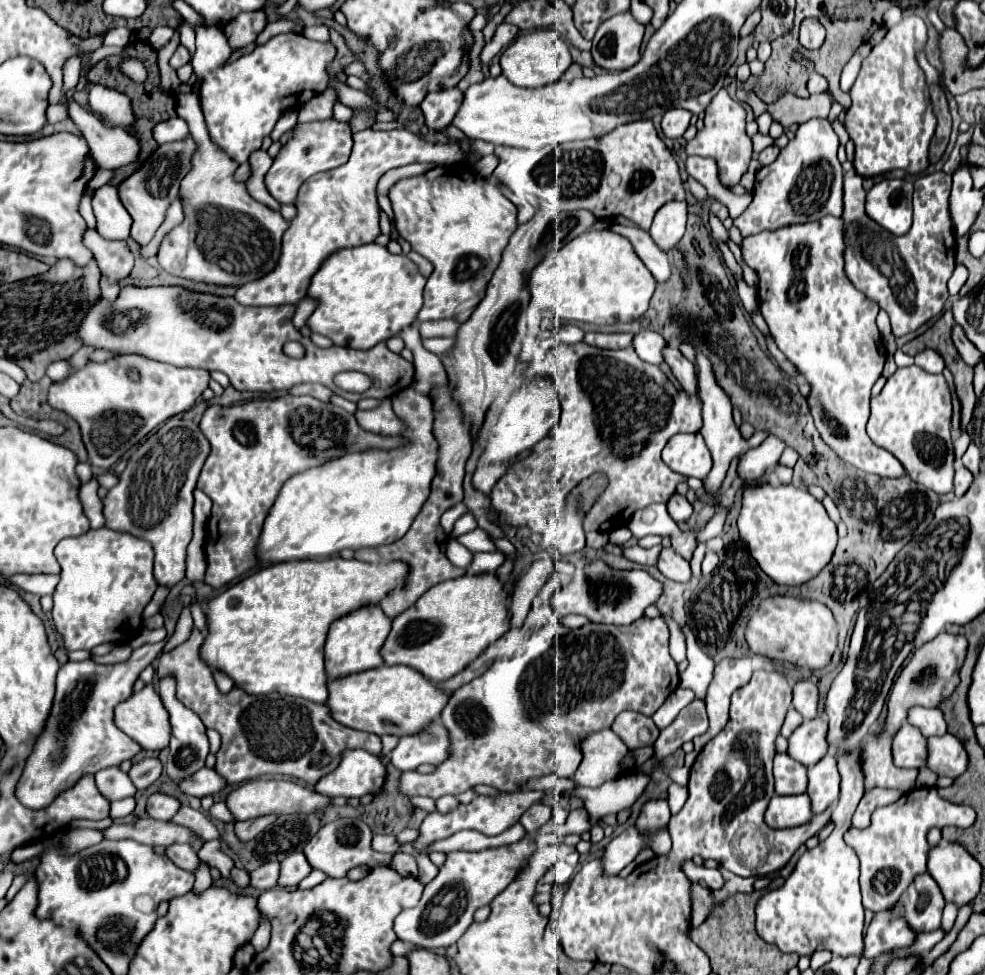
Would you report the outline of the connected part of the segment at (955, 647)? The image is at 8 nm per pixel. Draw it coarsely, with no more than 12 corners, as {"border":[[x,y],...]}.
{"border":[[940,632],[890,690],[884,730],[912,706],[940,708],[960,684],[968,640]]}

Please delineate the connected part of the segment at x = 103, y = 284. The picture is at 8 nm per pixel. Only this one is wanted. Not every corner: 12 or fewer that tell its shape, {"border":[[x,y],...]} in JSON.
{"border":[[100,280],[102,298],[114,302],[120,292],[116,282]]}

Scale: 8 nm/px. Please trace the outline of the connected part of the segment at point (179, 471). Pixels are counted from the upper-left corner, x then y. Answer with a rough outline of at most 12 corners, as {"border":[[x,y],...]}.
{"border":[[172,416],[130,456],[106,526],[154,548],[176,586],[192,540],[192,492],[210,452]]}

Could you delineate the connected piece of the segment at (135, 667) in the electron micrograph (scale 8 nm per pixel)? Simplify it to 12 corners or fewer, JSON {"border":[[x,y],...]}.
{"border":[[166,643],[68,662],[16,784],[42,810],[142,750],[114,724]]}

